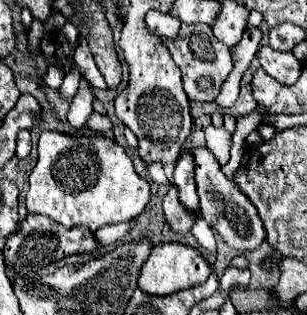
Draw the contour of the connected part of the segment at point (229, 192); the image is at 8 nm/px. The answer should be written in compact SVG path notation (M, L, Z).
M195 148L191 150L195 156L195 180L197 180L197 192L201 198L201 216L207 220L211 228L215 228L221 238L227 242L227 246L245 252L255 250L267 236L263 220L257 212L257 208L251 204L251 200L221 172L219 162L207 148Z

